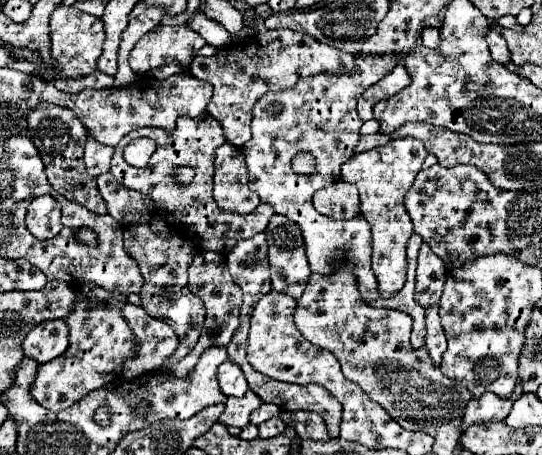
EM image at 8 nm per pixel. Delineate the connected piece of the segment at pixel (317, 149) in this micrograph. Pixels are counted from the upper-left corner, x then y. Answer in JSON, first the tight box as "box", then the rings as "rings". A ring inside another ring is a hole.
{"box":[243,52,425,348],"rings":[[[363,52],[355,54],[355,72],[351,74],[331,74],[331,72],[321,72],[321,74],[315,74],[315,76],[309,76],[307,80],[299,80],[293,88],[287,88],[283,92],[267,92],[263,94],[255,106],[253,106],[253,120],[251,120],[251,130],[253,130],[253,138],[243,146],[243,156],[245,156],[245,164],[247,164],[247,174],[249,174],[249,188],[253,192],[259,194],[261,202],[267,202],[275,208],[277,214],[283,214],[283,216],[289,216],[291,222],[299,224],[303,236],[305,236],[305,250],[307,250],[307,260],[309,260],[309,266],[313,272],[319,272],[323,276],[329,276],[335,272],[337,264],[341,262],[349,262],[355,266],[355,278],[357,278],[357,288],[361,292],[361,298],[371,304],[371,306],[377,306],[377,308],[391,308],[391,310],[401,310],[401,312],[407,312],[413,320],[412,333],[410,337],[411,346],[413,348],[419,348],[423,346],[425,342],[425,310],[415,302],[413,298],[413,286],[415,286],[415,268],[417,268],[417,254],[419,254],[419,248],[423,244],[423,240],[413,234],[411,240],[409,240],[409,246],[407,246],[407,262],[409,262],[409,268],[407,268],[407,282],[405,282],[405,290],[401,290],[399,294],[395,294],[395,306],[391,306],[391,300],[383,300],[379,298],[379,292],[377,292],[377,282],[375,282],[375,276],[371,272],[371,228],[367,224],[367,220],[363,216],[357,216],[353,220],[335,220],[335,218],[329,218],[329,216],[323,216],[319,214],[313,204],[311,204],[311,196],[319,190],[319,180],[323,180],[323,186],[325,186],[325,180],[327,184],[333,182],[333,180],[339,180],[339,168],[343,162],[347,162],[351,158],[351,154],[355,152],[355,146],[359,144],[359,138],[361,138],[361,126],[363,126],[363,120],[359,118],[357,114],[357,98],[361,96],[361,92],[365,92],[367,88],[371,88],[371,84],[377,84],[383,76],[387,76],[387,72],[391,72],[391,68],[395,68],[397,64],[397,56],[391,54],[391,56],[365,56]],[[273,100],[279,100],[283,104],[283,112],[279,116],[269,116],[265,112],[267,104],[273,102]],[[299,150],[307,150],[315,156],[315,166],[317,166],[317,174],[313,176],[297,176],[291,166],[289,166],[289,160],[293,158],[293,154]]]}

